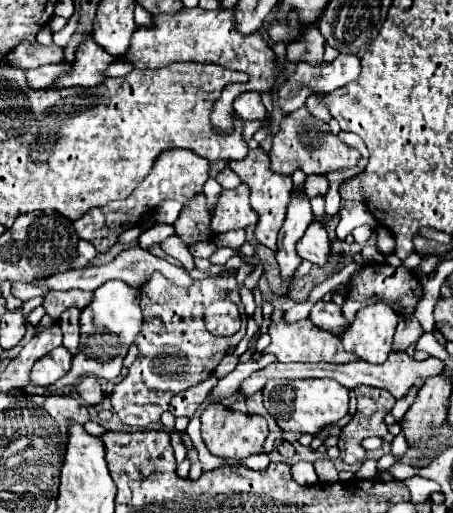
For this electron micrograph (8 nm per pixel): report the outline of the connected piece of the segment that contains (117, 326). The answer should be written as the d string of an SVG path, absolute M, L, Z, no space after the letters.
M107 281L99 289L93 291L93 301L81 311L81 343L77 353L73 355L69 373L50 385L47 392L60 391L66 386L75 385L77 379L85 377L87 373L113 381L121 375L123 359L129 351L129 347L139 337L143 325L141 309L139 309L139 289L127 285L125 281Z

